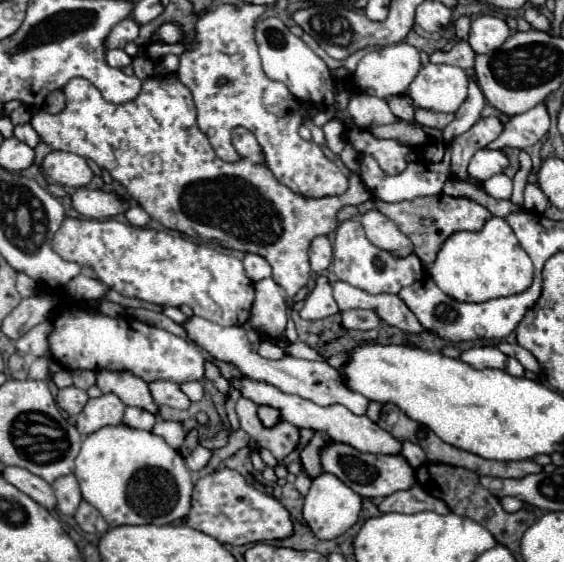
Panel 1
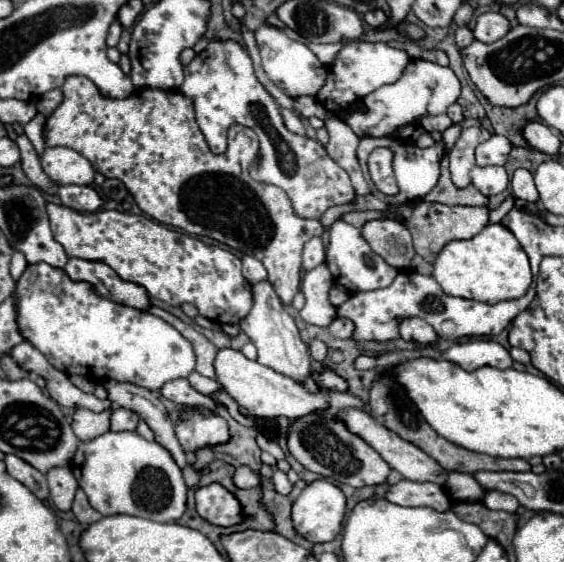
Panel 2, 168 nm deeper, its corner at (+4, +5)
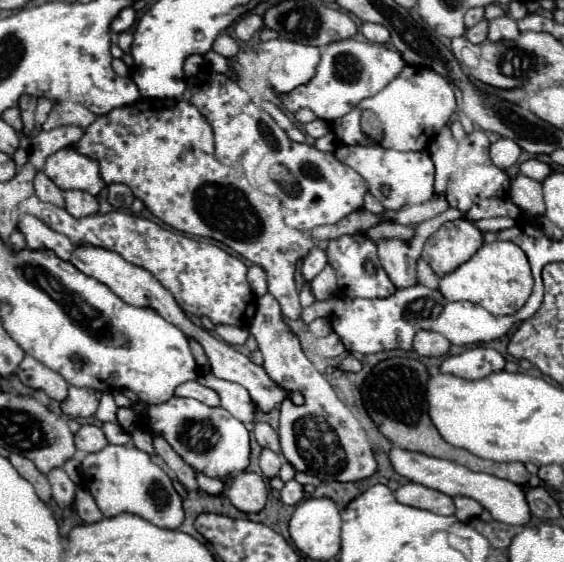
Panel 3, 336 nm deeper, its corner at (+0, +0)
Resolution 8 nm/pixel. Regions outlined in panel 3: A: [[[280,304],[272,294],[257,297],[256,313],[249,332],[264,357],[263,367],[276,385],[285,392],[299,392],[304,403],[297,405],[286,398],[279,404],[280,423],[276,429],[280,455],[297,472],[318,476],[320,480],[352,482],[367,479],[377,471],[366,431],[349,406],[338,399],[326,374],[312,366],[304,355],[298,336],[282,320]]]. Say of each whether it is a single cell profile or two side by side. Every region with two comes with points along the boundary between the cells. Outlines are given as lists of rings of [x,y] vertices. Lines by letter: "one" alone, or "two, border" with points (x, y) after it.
A: one

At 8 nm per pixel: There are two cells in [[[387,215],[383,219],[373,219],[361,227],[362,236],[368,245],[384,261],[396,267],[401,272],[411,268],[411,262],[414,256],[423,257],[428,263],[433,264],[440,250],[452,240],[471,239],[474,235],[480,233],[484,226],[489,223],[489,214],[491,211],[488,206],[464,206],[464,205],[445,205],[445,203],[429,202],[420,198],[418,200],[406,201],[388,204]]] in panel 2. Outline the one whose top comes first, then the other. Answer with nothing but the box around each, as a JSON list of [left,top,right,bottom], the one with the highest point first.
[[388,200,489,264],[361,215,416,272]]

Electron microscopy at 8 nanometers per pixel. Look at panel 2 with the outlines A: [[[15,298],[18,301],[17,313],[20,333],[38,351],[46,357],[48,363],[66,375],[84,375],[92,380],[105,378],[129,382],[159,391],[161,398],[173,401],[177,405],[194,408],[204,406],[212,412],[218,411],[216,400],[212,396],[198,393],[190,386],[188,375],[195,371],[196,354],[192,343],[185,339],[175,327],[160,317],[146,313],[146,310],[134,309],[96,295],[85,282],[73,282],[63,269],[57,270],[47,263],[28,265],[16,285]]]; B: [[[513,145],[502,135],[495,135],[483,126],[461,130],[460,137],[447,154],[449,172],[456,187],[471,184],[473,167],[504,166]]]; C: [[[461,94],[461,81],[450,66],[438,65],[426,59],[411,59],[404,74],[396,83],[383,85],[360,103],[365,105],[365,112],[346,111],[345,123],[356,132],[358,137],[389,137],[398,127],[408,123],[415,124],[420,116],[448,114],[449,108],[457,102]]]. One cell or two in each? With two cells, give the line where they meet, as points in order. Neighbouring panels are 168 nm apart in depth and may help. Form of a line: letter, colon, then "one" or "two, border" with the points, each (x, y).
A: two, border (186, 378), (172, 378), (159, 390)
B: two, border (493, 134), (474, 149), (474, 162), (476, 165)
C: one

